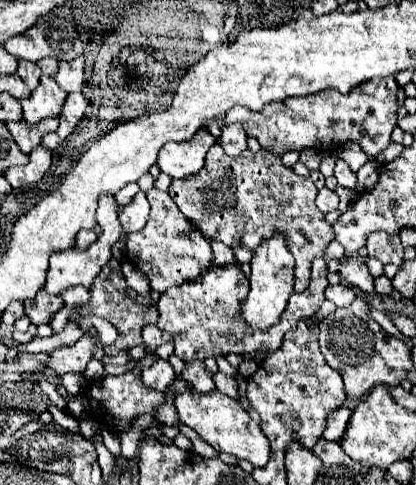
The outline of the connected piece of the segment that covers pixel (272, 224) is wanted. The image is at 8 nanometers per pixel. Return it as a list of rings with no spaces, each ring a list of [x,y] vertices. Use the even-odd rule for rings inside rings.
[[[216,142],[206,154],[204,168],[188,178],[172,180],[168,194],[182,214],[200,228],[204,238],[220,240],[230,248],[248,248],[256,252],[262,240],[274,236],[274,232],[282,232],[296,260],[296,294],[308,288],[312,260],[324,256],[326,246],[334,240],[332,226],[326,224],[324,214],[314,204],[318,190],[310,176],[298,176],[292,168],[282,164],[278,154],[264,148],[256,154],[246,150],[230,158]]]

